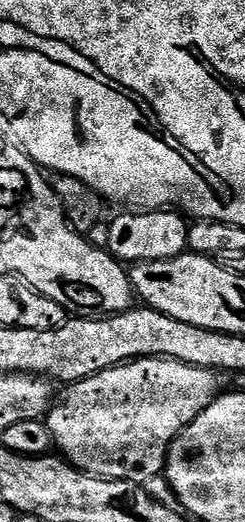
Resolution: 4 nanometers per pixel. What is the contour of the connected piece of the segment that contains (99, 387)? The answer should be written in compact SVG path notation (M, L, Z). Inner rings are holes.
M138 358L135 362L124 362L122 366L112 366L109 370L104 370L95 376L85 378L81 382L75 382L64 387L65 395L62 398L60 395L54 401L47 415L47 425L53 437L53 445L58 451L62 450L60 453L72 465L76 466L79 470L85 471L87 474L94 474L97 478L124 478L126 482L144 484L151 476L164 471L165 459L169 456L169 446L171 443L185 431L185 427L195 420L195 416L199 416L199 412L206 410L217 399L217 395L222 393L221 378L222 375L216 370L183 364L174 358Z

